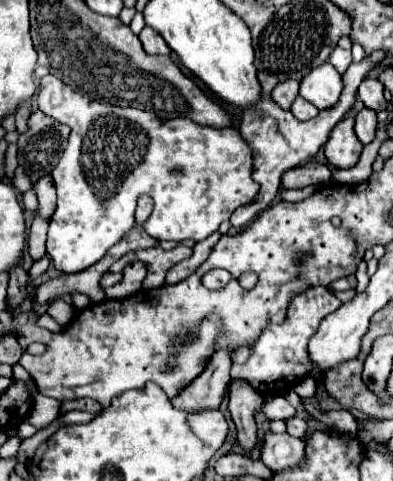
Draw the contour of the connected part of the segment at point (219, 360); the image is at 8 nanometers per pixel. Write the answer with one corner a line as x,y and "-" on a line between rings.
220,348
200,374
182,394
172,400
172,406
184,412
216,410
230,384
230,352

